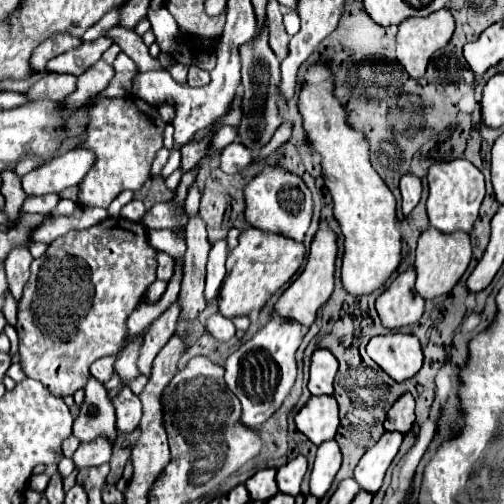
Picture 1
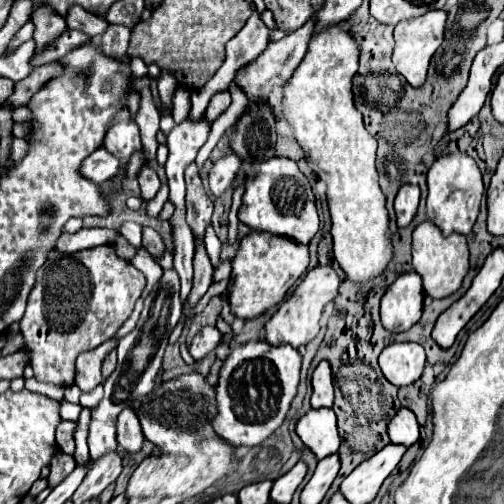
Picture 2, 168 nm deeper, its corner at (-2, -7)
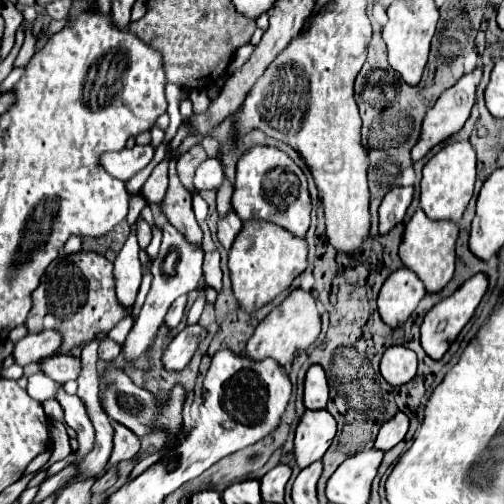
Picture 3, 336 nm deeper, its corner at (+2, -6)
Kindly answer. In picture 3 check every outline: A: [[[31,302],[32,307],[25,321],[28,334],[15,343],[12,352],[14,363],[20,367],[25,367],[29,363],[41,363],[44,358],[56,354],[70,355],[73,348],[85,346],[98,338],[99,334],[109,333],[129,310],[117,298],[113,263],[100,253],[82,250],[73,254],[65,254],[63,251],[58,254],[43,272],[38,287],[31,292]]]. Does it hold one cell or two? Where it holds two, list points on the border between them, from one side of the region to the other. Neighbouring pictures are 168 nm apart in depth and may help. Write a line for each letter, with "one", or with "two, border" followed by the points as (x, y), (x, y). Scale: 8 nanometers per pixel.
A: two, border (28, 333), (54, 329), (60, 337), (56, 350), (57, 353)

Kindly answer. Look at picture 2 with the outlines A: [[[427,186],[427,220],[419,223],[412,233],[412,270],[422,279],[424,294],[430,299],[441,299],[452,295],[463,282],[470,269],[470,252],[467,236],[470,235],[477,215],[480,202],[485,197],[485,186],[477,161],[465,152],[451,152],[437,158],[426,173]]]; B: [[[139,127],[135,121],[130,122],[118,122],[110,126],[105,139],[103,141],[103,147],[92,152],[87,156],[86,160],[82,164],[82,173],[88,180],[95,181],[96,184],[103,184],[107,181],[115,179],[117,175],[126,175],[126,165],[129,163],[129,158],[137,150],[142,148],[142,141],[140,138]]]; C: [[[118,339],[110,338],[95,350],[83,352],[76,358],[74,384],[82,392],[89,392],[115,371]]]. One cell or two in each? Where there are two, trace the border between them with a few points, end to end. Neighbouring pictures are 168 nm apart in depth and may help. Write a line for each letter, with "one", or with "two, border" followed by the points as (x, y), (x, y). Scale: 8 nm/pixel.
A: two, border (427, 219), (444, 234), (454, 231), (466, 236)
B: two, border (103, 147), (112, 153), (124, 166)
C: two, border (115, 350), (112, 349), (102, 359), (101, 374), (103, 379)

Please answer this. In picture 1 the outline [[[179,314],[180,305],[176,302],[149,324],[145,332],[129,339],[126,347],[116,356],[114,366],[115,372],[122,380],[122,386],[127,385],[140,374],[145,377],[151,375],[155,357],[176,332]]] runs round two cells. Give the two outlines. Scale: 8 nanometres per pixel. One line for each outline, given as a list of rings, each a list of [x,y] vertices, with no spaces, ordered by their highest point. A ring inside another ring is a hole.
[[[176,302],[169,306],[169,309],[162,313],[158,319],[149,324],[149,327],[143,332],[144,338],[142,338],[141,347],[138,349],[136,367],[139,369],[140,374],[145,375],[145,377],[151,375],[152,363],[155,357],[175,334],[179,314],[180,305]]]
[[[138,334],[136,338],[129,339],[126,347],[116,356],[114,366],[115,372],[120,376],[121,385],[125,386],[130,380],[140,375],[139,369],[136,367],[138,358],[138,349],[141,347],[144,334]]]

